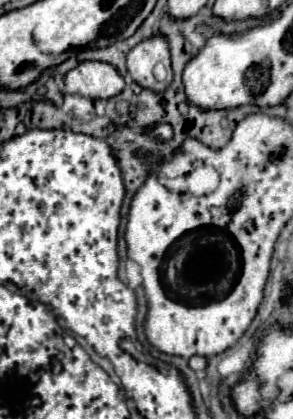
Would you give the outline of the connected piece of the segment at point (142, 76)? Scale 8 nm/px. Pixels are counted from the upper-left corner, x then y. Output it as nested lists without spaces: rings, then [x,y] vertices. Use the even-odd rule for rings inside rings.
[[[152,36],[148,40],[142,40],[140,44],[136,44],[126,58],[126,68],[130,78],[146,88],[152,90],[156,94],[164,92],[168,88],[168,84],[172,82],[172,68],[170,68],[170,50],[168,50],[168,42],[162,36]],[[156,64],[162,64],[166,70],[166,80],[158,82],[154,78],[154,68]]]

